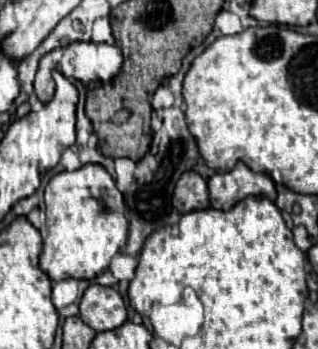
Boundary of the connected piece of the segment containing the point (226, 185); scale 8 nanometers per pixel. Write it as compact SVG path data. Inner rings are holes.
M238 163L228 173L216 173L208 179L210 205L220 211L230 211L240 199L260 195L270 201L276 199L274 181L266 173L256 173L248 165Z

